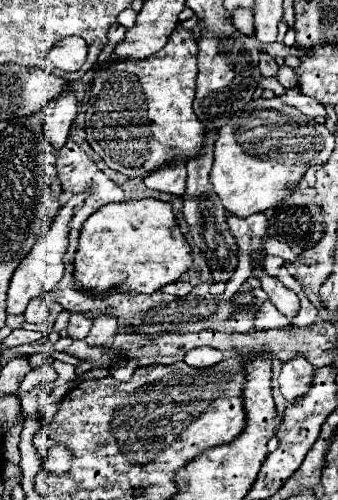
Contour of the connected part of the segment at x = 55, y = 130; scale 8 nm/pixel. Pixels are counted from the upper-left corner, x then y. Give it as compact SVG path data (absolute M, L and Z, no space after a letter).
M72 90L62 92L62 96L58 96L58 100L52 100L46 106L46 110L42 110L43 125L48 134L48 142L54 148L54 152L58 152L66 144L76 110L78 110L78 102L76 102L76 96Z

